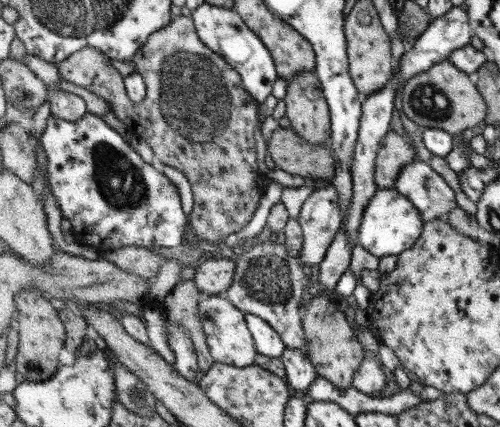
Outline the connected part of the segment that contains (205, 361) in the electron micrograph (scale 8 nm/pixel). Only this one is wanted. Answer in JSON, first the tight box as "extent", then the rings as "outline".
{"extent":[164,280,217,373],"outline":[[[193,280],[180,282],[166,297],[164,308],[165,318],[168,318],[168,321],[176,321],[188,329],[194,347],[197,348],[200,371],[207,373],[217,360],[212,356],[207,345],[207,336],[200,320],[198,308],[200,294],[201,290]]]}

